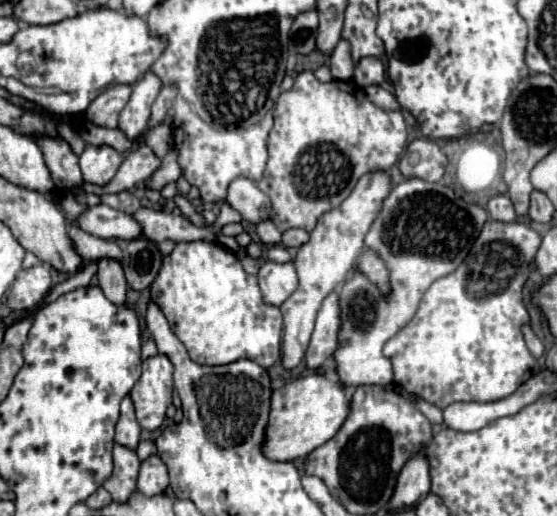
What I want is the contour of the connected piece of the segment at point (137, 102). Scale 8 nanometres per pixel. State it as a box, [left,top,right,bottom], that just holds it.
[119,71,161,139]

